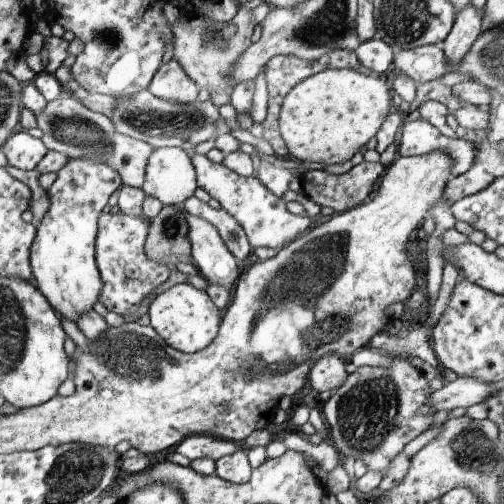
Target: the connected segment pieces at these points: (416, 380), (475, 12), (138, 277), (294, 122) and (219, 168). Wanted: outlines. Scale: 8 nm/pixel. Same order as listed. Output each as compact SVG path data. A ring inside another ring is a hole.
M385 354L391 359L390 368L364 366L356 368L349 374L344 384L332 392L332 396L324 402L322 416L328 427L328 441L342 458L346 456L361 459L367 469L379 471L385 476L391 461L400 454L405 446L420 434L424 433L432 424L434 416L427 412L427 399L432 390L429 383L422 376L420 369L409 362L409 357Z
M469 3L455 16L450 34L440 44L448 64L460 64L460 60L483 32L483 14L483 11Z
M110 211L100 216L96 261L102 274L103 289L98 302L119 316L134 313L152 290L168 280L172 271L172 268L166 268L144 254L146 234L149 234L148 226L143 217L124 213L112 214Z
M324 69L295 84L282 99L278 124L289 154L297 161L343 164L380 130L392 104L389 75L377 78L356 70Z
M190 151L190 158L197 173L197 187L215 199L221 209L242 226L253 251L260 247L282 250L315 225L316 220L310 217L291 214L283 198L275 196L259 179L240 176L223 163L212 162L206 155Z

